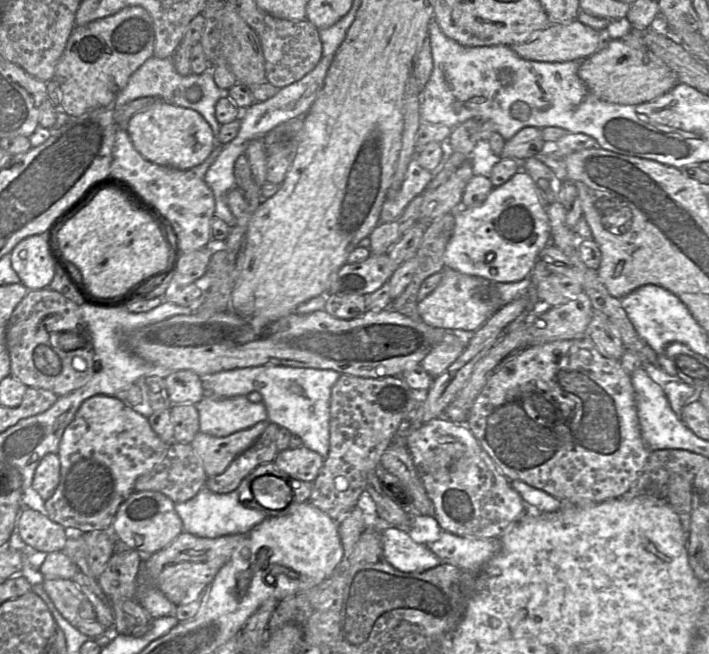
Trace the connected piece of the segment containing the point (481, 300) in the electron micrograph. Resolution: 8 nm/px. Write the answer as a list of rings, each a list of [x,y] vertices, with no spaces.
[[[446,267],[441,273],[441,281],[435,290],[417,303],[418,314],[422,322],[428,326],[473,333],[501,308],[501,299],[495,283]]]

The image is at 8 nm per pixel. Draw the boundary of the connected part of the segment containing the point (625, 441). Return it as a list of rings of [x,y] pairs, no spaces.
[[[584,336],[577,339],[559,340],[544,344],[538,344],[528,347],[525,350],[521,351],[519,354],[513,357],[510,361],[508,361],[503,367],[501,367],[490,377],[490,379],[488,380],[482,391],[478,394],[478,396],[476,397],[475,401],[473,402],[470,408],[469,415],[466,421],[466,426],[471,431],[473,436],[476,438],[482,449],[492,459],[496,467],[509,481],[520,481],[531,487],[540,489],[548,493],[549,495],[557,498],[558,500],[562,501],[564,504],[602,503],[611,499],[617,499],[621,497],[624,493],[626,493],[629,490],[631,485],[636,481],[651,453],[651,450],[647,447],[641,434],[639,418],[637,413],[636,396],[634,388],[632,386],[631,376],[624,371],[619,360],[614,360],[603,356],[595,348],[593,342],[588,336]]]

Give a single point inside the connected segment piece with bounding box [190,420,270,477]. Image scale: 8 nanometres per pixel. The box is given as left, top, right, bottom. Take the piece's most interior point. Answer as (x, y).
(215, 453)

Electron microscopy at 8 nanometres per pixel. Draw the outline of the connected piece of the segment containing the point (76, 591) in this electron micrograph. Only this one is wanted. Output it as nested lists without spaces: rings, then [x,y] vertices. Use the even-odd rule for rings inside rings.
[[[44,579],[43,588],[60,614],[75,622],[80,604],[87,599],[72,579]]]

